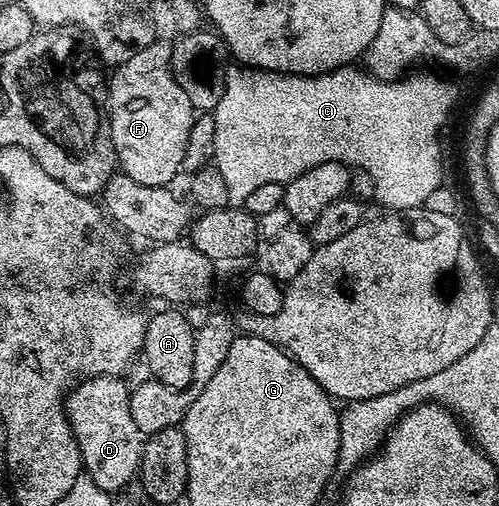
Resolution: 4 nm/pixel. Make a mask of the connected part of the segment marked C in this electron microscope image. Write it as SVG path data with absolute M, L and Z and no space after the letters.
M236 64L225 73L220 99L214 111L216 119L216 133L214 148L216 157L214 165L218 172L222 172L222 180L226 180L228 189L228 201L232 204L242 204L254 188L259 188L262 184L274 184L283 182L285 184L297 178L302 172L314 168L318 164L327 162L342 162L349 168L357 171L365 170L370 181L376 185L376 198L384 206L389 206L392 212L412 212L423 207L424 201L434 189L438 188L444 181L444 162L440 159L440 129L448 122L448 113L452 110L452 105L456 102L456 86L452 82L447 82L444 78L439 78L436 74L414 74L401 76L396 81L376 78L367 69L355 70L355 65L349 64L341 66L338 70L327 70L324 74L278 74L274 70L257 70L254 66Z

